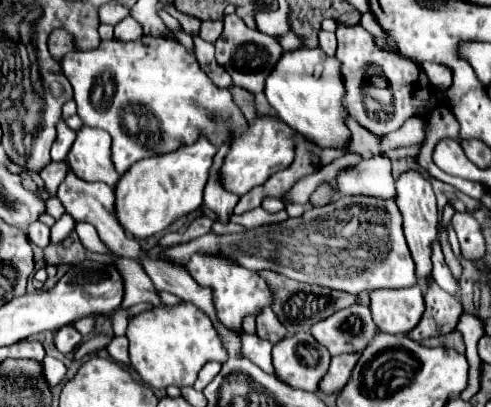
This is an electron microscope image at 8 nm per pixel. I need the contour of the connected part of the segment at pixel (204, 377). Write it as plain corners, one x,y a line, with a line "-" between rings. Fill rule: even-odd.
207,362
207,364
199,370
199,376
197,376
197,382
193,384
193,388
195,388
195,390
203,390
203,388
217,376
219,368
221,368
221,364
217,364
217,362

